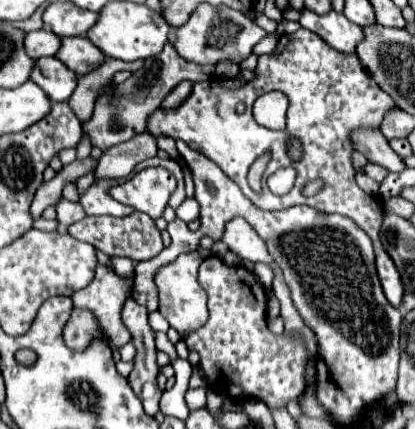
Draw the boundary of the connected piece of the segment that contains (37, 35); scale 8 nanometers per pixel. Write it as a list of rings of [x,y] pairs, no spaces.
[[[44,28],[36,32],[28,32],[24,40],[26,50],[60,50],[60,44],[62,44],[62,38]]]

